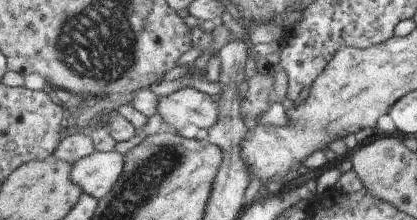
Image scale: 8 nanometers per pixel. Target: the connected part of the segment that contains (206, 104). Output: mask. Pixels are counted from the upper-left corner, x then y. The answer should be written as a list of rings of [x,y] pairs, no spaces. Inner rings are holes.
[[[188,86],[163,96],[158,113],[176,128],[193,124],[199,129],[209,130],[218,124],[222,114],[218,109],[218,102],[211,97],[198,88]]]

